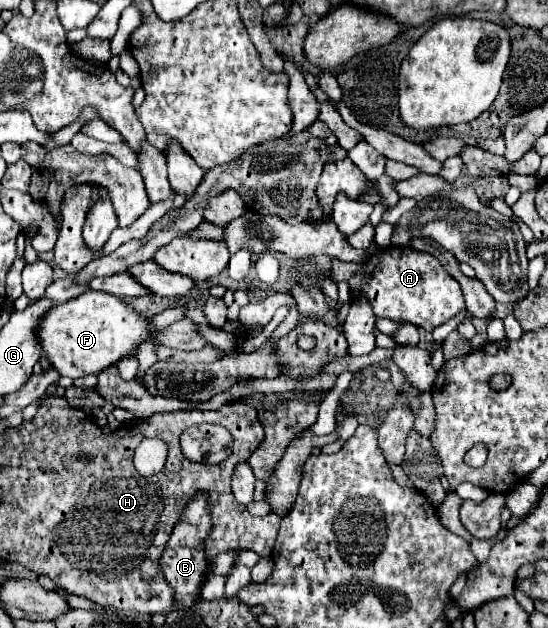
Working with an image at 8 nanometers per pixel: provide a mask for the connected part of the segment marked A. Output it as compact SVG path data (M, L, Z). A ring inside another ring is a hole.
M380 247L364 263L342 263L340 259L332 259L330 279L334 283L348 283L354 299L366 297L376 317L392 321L404 319L426 331L446 323L464 309L460 283L446 273L434 255L412 247Z

